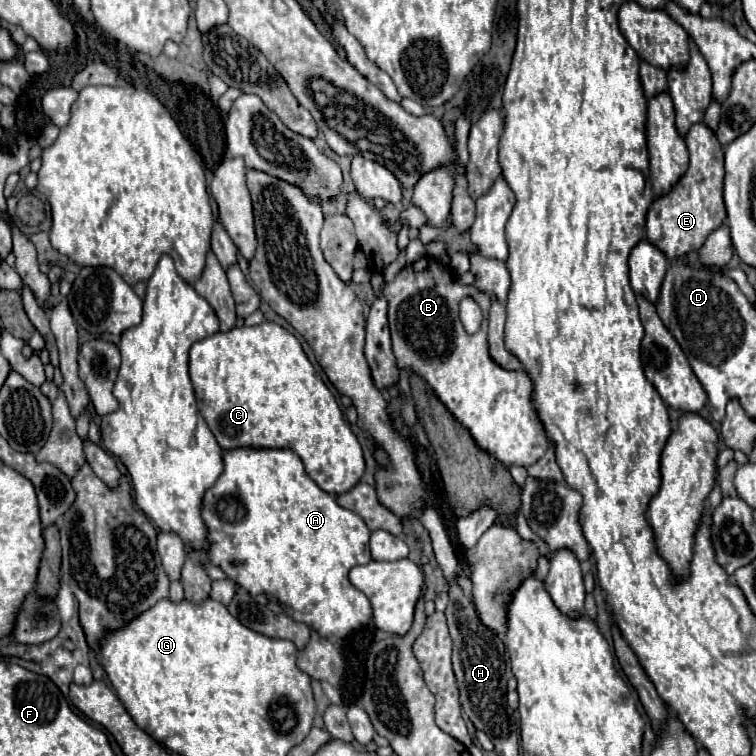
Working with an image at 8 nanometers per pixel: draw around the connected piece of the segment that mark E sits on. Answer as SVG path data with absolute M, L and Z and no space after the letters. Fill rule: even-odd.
M697 122L689 128L685 144L691 158L687 172L667 194L655 198L647 212L647 240L671 260L701 248L705 238L725 220L723 148L715 132L707 124Z

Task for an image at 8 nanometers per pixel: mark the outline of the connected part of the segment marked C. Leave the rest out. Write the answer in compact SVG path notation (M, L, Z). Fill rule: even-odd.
M263 322L257 326L241 326L229 332L217 332L191 346L189 374L197 396L197 408L209 430L215 434L223 450L233 448L287 448L299 454L313 482L331 496L349 492L365 474L363 450L337 406L335 396L325 386L321 374L305 356L301 342L277 326Z

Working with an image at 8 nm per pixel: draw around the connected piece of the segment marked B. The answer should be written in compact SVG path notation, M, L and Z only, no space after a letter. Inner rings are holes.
M429 256L407 264L393 282L385 284L383 294L389 302L389 328L397 364L401 368L419 372L431 384L439 400L443 400L451 414L471 432L479 448L493 454L505 466L535 464L545 454L549 440L545 438L545 428L533 406L533 380L525 370L505 370L491 358L487 342L487 312L491 306L489 294L477 290L475 286L459 284L457 276L449 268L443 268L441 262ZM463 296L471 296L481 306L481 312L485 316L481 328L475 334L467 334L459 320L459 300Z

